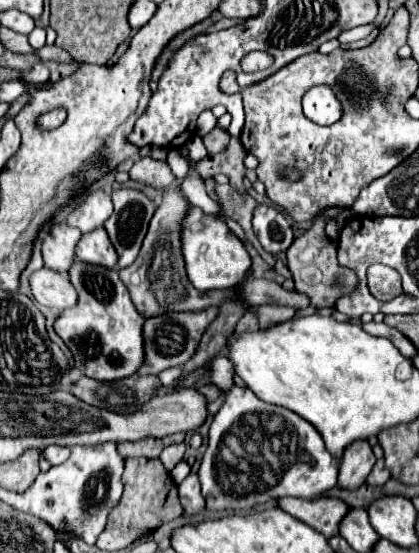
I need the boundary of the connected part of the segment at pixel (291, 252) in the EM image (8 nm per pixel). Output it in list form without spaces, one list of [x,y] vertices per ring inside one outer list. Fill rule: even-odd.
[[[329,217],[315,219],[313,227],[305,235],[297,237],[293,241],[293,245],[287,249],[287,267],[293,273],[295,289],[299,293],[305,293],[311,299],[311,305],[317,307],[317,309],[335,307],[335,301],[339,297],[351,295],[359,285],[359,277],[355,275],[355,271],[351,273],[349,267],[343,267],[337,261],[337,247],[325,235],[325,225],[328,221]]]

